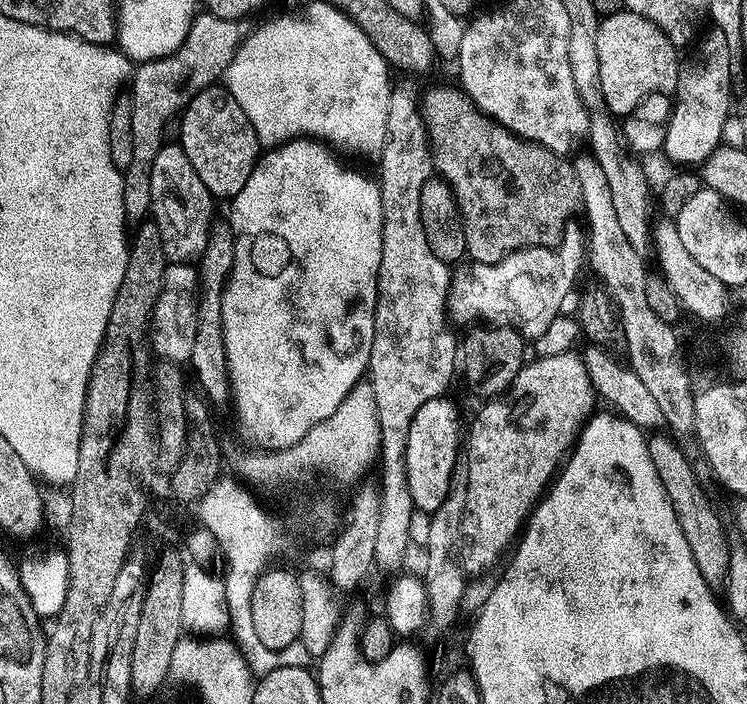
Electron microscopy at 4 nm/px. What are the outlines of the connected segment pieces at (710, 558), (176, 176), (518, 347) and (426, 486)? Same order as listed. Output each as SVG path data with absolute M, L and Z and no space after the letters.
M671 435L648 436L648 449L650 450L650 462L654 462L654 471L658 478L662 478L662 487L666 490L666 498L670 498L670 506L674 506L674 514L678 514L678 526L682 526L682 534L686 537L686 542L690 542L690 554L694 554L694 562L698 566L698 571L706 582L713 586L723 585L728 578L730 570L731 550L729 548L730 536L724 533L724 524L720 521L718 513L712 509L712 504L708 501L708 496L704 493L701 477L696 476L688 457L684 453L681 445L676 445L677 441Z
M163 143L154 157L154 166L150 170L150 202L152 203L150 216L158 226L158 234L162 234L162 250L168 261L173 264L186 264L200 257L202 250L206 250L206 238L214 223L212 217L214 198L210 190L202 186L202 178L198 178L194 166L190 166L190 158L186 158L186 150L182 150L179 143Z
M472 326L454 348L459 375L464 375L464 384L476 396L500 398L511 389L514 378L526 363L524 357L525 337L503 326Z
M448 398L431 400L414 414L414 422L410 422L410 438L406 442L404 465L406 478L410 486L410 498L413 509L430 514L442 506L448 493L452 471L458 467L456 451L462 448L462 428L460 432L460 416Z

